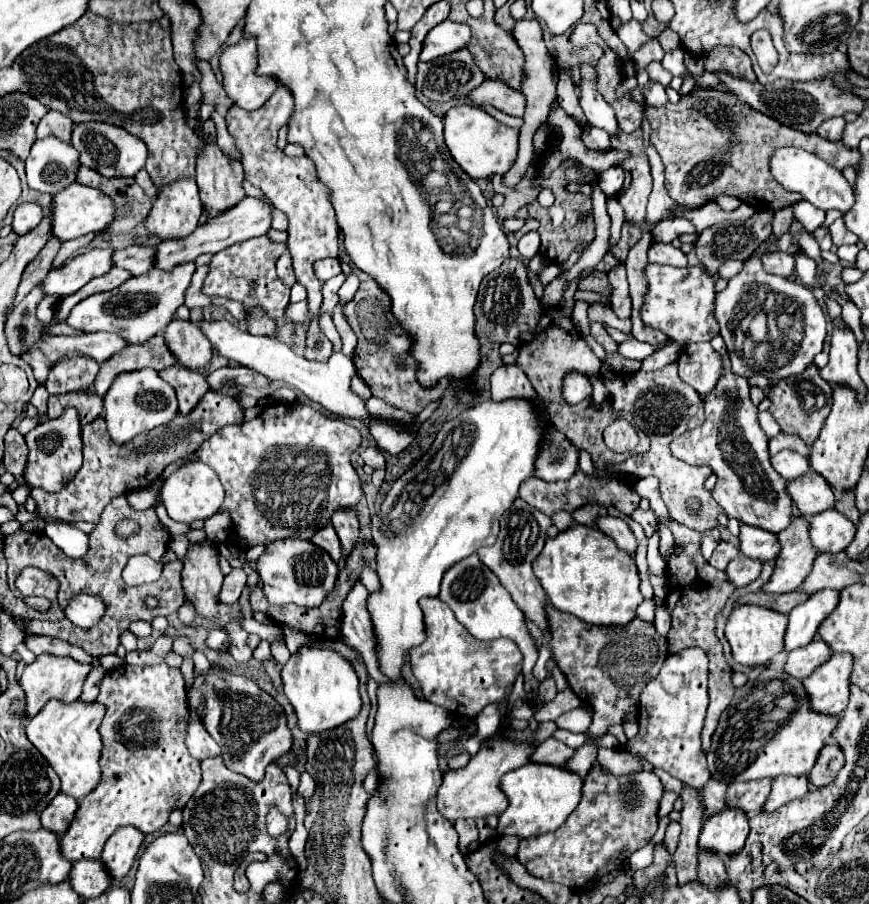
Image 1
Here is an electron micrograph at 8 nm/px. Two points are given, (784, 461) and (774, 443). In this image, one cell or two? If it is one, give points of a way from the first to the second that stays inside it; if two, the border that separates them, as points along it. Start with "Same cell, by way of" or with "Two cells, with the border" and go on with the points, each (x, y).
Two cells, with the border (770, 457), (775, 456), (781, 450), (789, 449), (809, 459)

